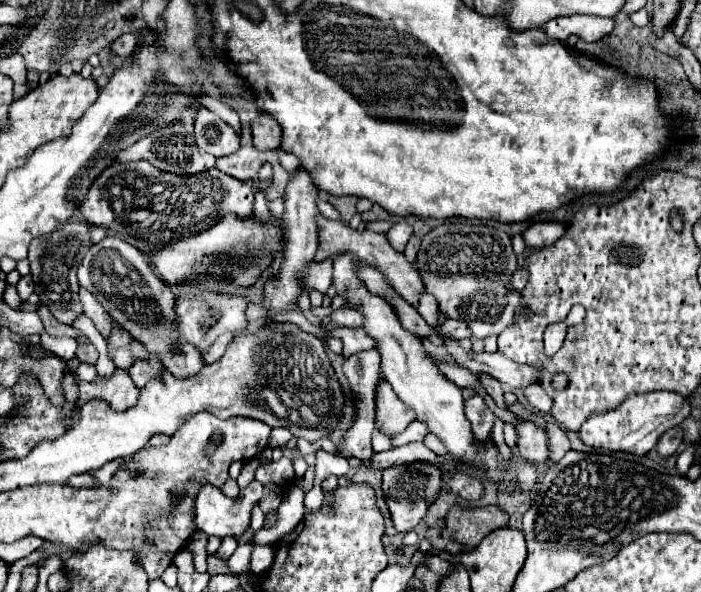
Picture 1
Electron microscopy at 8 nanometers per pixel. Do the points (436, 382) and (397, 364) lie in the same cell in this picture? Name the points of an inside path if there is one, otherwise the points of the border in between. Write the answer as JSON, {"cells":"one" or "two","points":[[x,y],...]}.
{"cells":"one","points":[[401,371]]}

